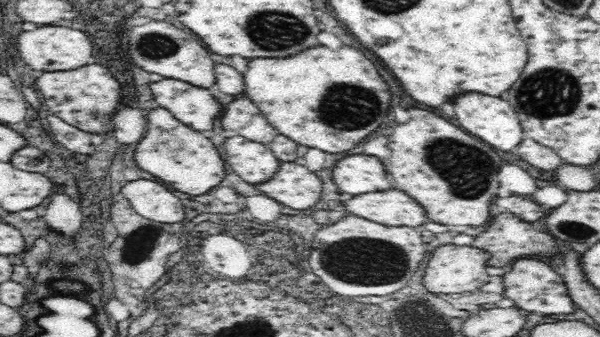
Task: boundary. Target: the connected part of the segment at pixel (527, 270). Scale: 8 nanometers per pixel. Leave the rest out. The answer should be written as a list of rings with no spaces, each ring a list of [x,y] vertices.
[[[517,259],[513,265],[509,265],[507,273],[503,275],[503,287],[505,287],[505,297],[515,301],[515,307],[523,309],[525,313],[539,313],[539,315],[557,315],[557,313],[573,313],[577,309],[575,301],[569,295],[569,289],[565,285],[565,277],[557,275],[555,269],[551,269],[543,261],[535,259]]]

